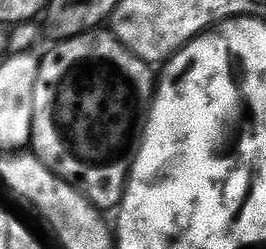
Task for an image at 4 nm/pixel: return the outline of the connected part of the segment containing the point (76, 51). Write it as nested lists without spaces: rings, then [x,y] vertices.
[[[101,30],[64,39],[53,46],[46,59],[44,55],[38,64],[30,134],[33,154],[53,175],[58,175],[85,195],[99,211],[113,212],[122,205],[126,183],[130,180],[134,159],[138,156],[139,140],[136,137],[146,130],[150,104],[154,101],[156,90],[155,68],[133,55],[119,39]]]

